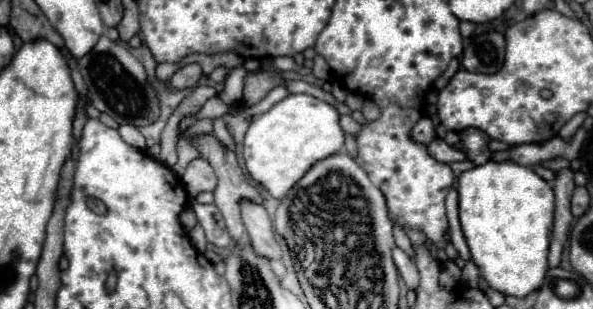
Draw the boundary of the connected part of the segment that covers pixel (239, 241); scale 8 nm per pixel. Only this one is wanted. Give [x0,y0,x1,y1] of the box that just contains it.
[189,135,261,247]

